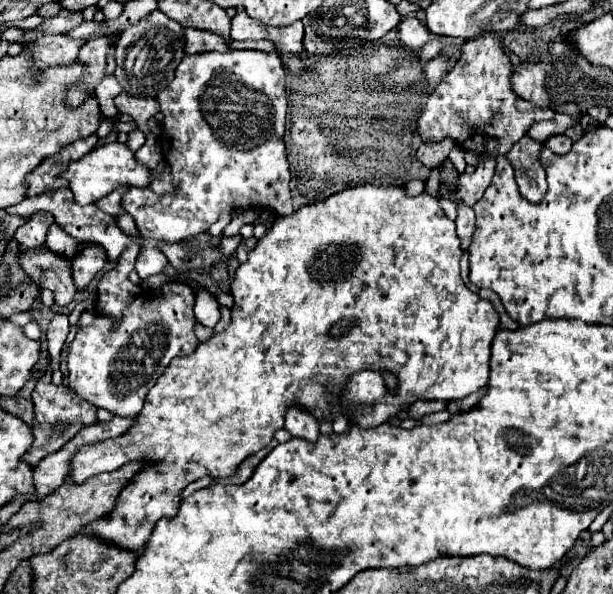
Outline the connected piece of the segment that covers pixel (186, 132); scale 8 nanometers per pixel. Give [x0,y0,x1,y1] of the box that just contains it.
[122,51,292,281]

